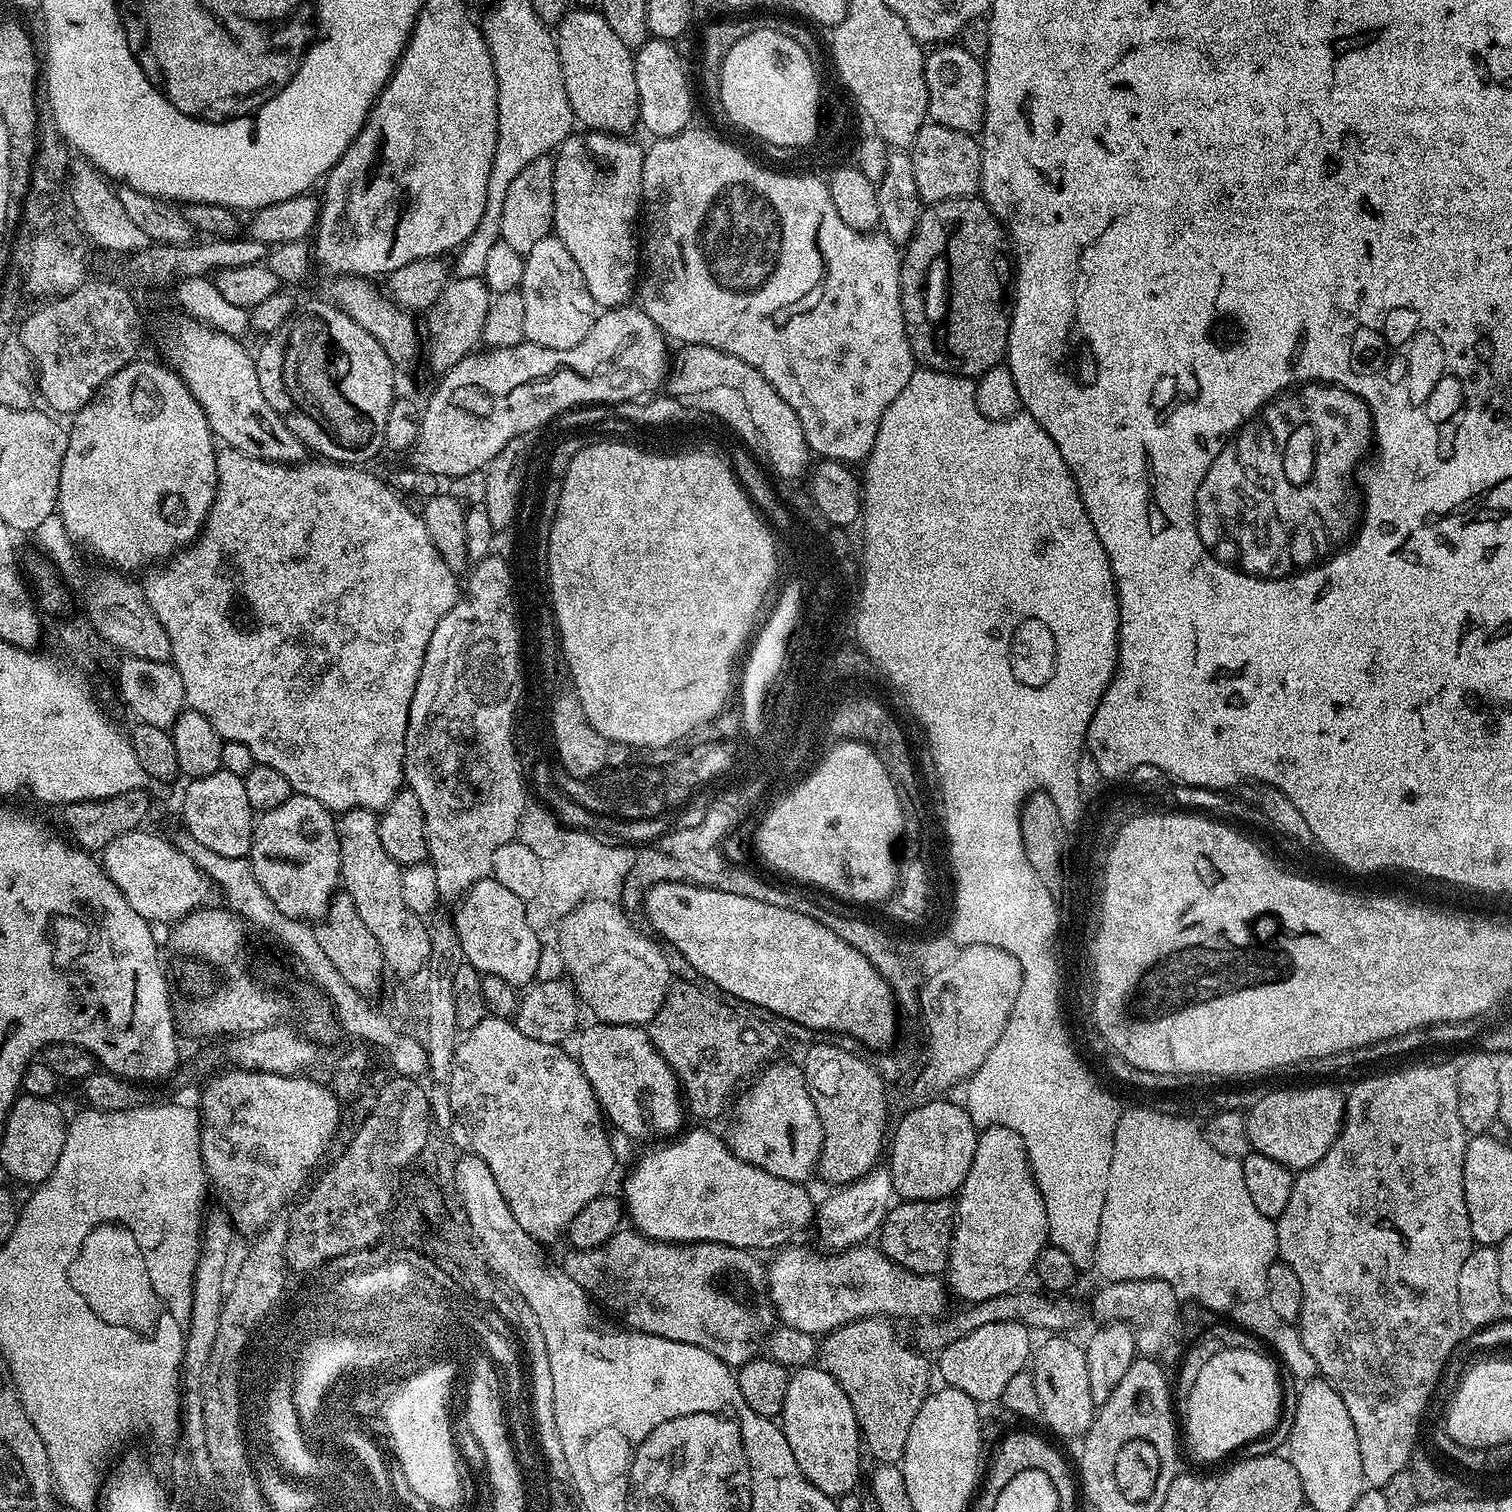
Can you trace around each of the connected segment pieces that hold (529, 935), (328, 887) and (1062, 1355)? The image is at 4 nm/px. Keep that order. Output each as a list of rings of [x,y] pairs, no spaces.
[[[486,879],[478,882],[459,901],[456,916],[454,915],[454,927],[456,937],[460,939],[460,945],[464,951],[467,963],[472,964],[477,971],[485,976],[497,976],[513,986],[528,986],[536,980],[538,970],[539,952],[542,941],[539,940],[537,929],[532,928],[527,920],[527,907],[525,901],[518,898],[518,894],[510,894],[506,886],[502,886],[494,879]]]
[[[293,794],[274,810],[263,813],[252,830],[250,859],[254,878],[270,894],[282,914],[319,922],[328,913],[333,896],[341,887],[337,817],[314,798]]]
[[[1064,1334],[1049,1335],[1048,1341],[1035,1349],[1030,1360],[1030,1371],[1034,1386],[1038,1386],[1040,1416],[1048,1423],[1049,1430],[1060,1436],[1080,1438],[1092,1425],[1098,1406],[1090,1398],[1090,1377],[1086,1370],[1084,1349],[1066,1337]]]

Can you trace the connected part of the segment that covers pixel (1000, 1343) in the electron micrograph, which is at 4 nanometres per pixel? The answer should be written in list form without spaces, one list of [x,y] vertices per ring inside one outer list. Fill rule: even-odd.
[[[1018,1321],[994,1322],[993,1325],[979,1326],[965,1337],[958,1338],[938,1353],[940,1376],[949,1388],[957,1388],[971,1400],[999,1401],[1002,1390],[1010,1383],[1014,1374],[1025,1371],[1034,1352],[1033,1333],[1029,1327]]]

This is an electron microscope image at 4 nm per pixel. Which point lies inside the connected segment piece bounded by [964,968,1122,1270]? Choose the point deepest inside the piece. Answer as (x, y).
(1033, 1082)

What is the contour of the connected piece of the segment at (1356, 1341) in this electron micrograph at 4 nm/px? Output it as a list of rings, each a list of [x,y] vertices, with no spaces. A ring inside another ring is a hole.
[[[1420,1064],[1417,1068],[1404,1068],[1401,1072],[1388,1072],[1385,1076],[1368,1076],[1352,1089],[1347,1089],[1344,1101],[1344,1125],[1336,1135],[1336,1141],[1314,1162],[1293,1179],[1290,1202],[1286,1210],[1275,1217],[1276,1250],[1279,1259],[1298,1274],[1302,1282],[1302,1314],[1298,1321],[1301,1342],[1317,1362],[1318,1373],[1338,1390],[1346,1410],[1350,1410],[1350,1422],[1358,1434],[1358,1450],[1362,1454],[1362,1474],[1367,1487],[1383,1489],[1394,1474],[1405,1471],[1411,1465],[1416,1448],[1416,1435],[1420,1432],[1420,1419],[1428,1408],[1428,1399],[1456,1348],[1466,1332],[1466,1325],[1458,1306],[1458,1274],[1472,1253],[1474,1241],[1470,1230],[1470,1218],[1466,1214],[1464,1197],[1464,1155],[1470,1133],[1458,1118],[1458,1078],[1456,1068],[1448,1064]]]

